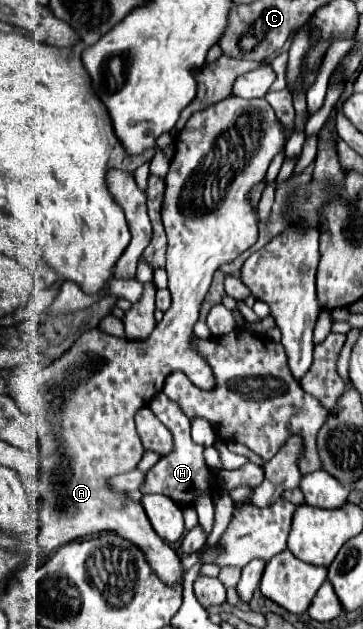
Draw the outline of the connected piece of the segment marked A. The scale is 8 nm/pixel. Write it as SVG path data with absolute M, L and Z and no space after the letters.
M229 96L219 104L211 104L211 108L195 112L187 120L181 134L177 134L175 156L165 176L165 200L161 210L163 226L169 238L167 276L173 304L165 312L163 320L155 326L153 334L147 340L125 340L109 336L101 330L89 330L71 346L71 350L67 350L59 360L51 362L35 376L35 390L39 392L37 434L41 434L41 478L35 480L35 488L27 494L29 498L33 492L39 494L39 500L33 506L39 510L41 530L35 538L25 534L17 536L19 540L35 542L47 552L55 552L75 538L113 532L135 544L143 556L147 556L147 564L151 564L153 572L159 576L159 580L163 580L163 584L173 586L183 582L181 560L177 558L175 550L151 528L143 506L119 498L119 494L109 490L105 484L111 476L133 470L141 460L145 450L133 426L133 416L141 406L147 406L149 400L163 390L165 378L175 370L187 374L191 380L199 378L199 352L193 346L193 326L199 320L201 302L210 288L213 272L221 264L235 260L241 252L257 242L257 216L247 202L247 194L251 186L265 176L273 156L285 148L283 130L271 106L265 106L261 118L267 120L257 120L257 100Z

